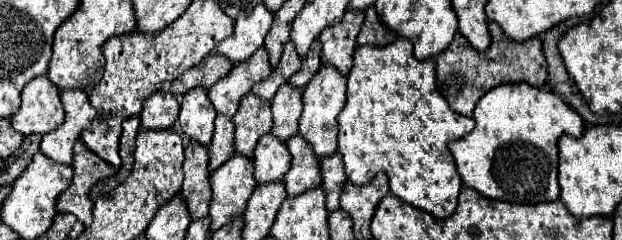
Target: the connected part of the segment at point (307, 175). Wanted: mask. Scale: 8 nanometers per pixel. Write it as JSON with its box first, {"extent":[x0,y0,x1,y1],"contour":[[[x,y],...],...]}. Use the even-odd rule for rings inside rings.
{"extent":[284,135,322,197],"contour":[[[300,135],[290,137],[286,145],[292,155],[290,171],[284,175],[284,185],[286,185],[288,197],[298,197],[300,193],[304,193],[308,189],[320,187],[320,183],[322,183],[320,167],[318,167],[320,161],[314,159],[310,145]]]}

